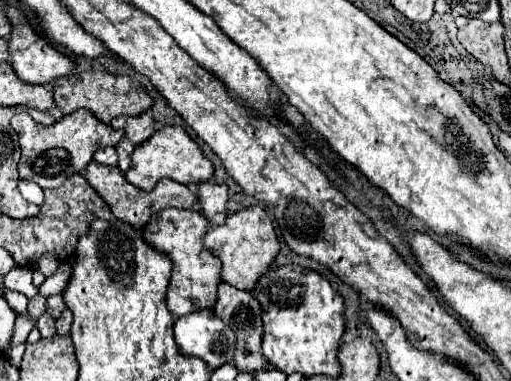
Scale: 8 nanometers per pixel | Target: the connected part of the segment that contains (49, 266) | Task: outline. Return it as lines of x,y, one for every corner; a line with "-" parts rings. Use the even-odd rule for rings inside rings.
46,254
46,256
40,260
40,264
38,264
38,262
34,264
34,268
36,268
36,270
38,270
38,266
40,266
40,270
42,270
46,276
50,276
50,274
54,274
54,272
58,270
60,262
58,262
52,254

